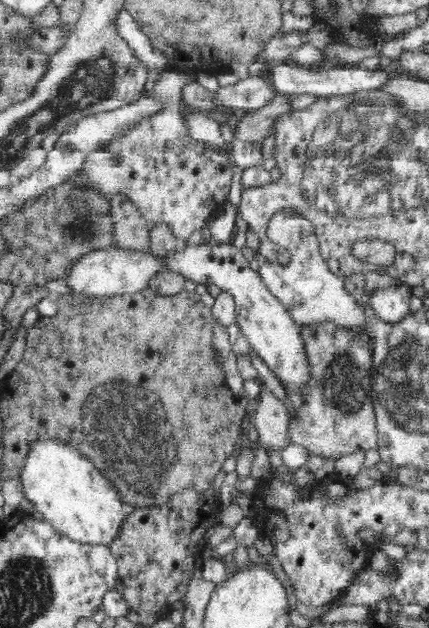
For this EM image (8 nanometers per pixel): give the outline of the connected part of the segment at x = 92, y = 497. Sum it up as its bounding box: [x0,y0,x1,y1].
[18,439,129,546]

